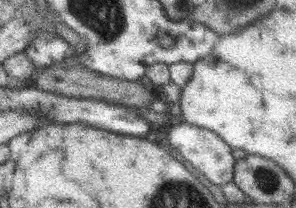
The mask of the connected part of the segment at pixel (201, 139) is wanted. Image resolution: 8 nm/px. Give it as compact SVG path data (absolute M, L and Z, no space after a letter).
M178 120L176 126L170 128L168 132L168 142L174 148L174 152L178 158L187 160L192 168L202 172L212 184L228 184L233 182L233 174L237 160L232 156L233 149L216 135L216 132L211 132L206 128L199 128Z

